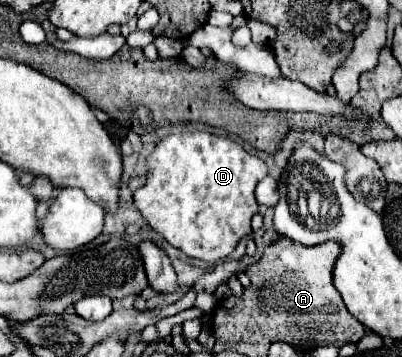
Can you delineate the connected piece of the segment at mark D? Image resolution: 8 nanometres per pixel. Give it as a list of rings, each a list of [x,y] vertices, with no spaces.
[[[183,131],[163,137],[153,153],[145,159],[147,183],[133,193],[135,207],[147,223],[173,247],[181,249],[187,257],[217,263],[227,257],[243,235],[251,231],[251,217],[257,213],[255,185],[267,175],[267,165],[257,155],[247,153],[239,143],[229,137],[213,135],[207,131]]]

